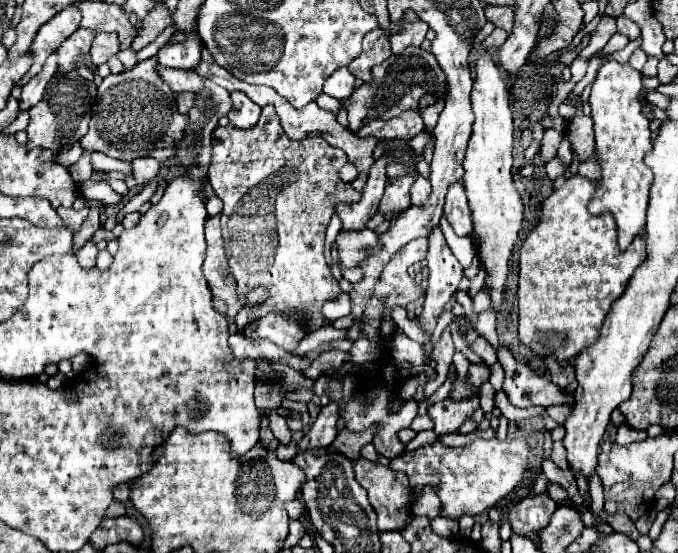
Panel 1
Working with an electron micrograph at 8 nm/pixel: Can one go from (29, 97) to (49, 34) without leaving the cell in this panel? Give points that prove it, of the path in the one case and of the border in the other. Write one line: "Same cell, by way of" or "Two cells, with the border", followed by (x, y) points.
Two cells, with the border (22, 86), (26, 85), (34, 75), (37, 75), (42, 70), (46, 59), (54, 51), (57, 51)

